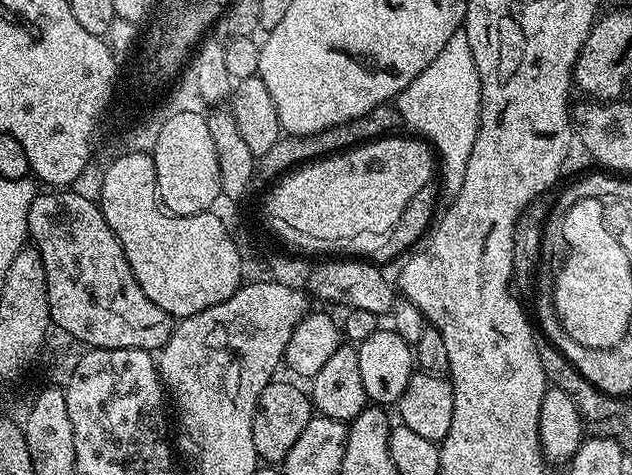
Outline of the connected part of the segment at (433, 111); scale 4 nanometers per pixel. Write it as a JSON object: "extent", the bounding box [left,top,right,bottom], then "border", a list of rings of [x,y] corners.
{"extent":[395,28,481,195],"border":[[[464,28],[457,29],[455,35],[451,35],[451,39],[447,39],[443,51],[439,51],[439,55],[435,55],[435,59],[431,59],[431,63],[427,67],[423,67],[423,71],[419,71],[419,75],[415,75],[415,79],[411,79],[411,83],[407,83],[407,87],[395,99],[395,104],[402,122],[406,126],[410,125],[414,134],[420,135],[424,140],[428,141],[434,154],[439,158],[439,181],[443,186],[445,184],[446,194],[452,195],[459,191],[459,187],[463,187],[463,175],[467,175],[467,159],[471,159],[471,147],[475,147],[475,139],[479,135],[479,127],[481,126],[481,80],[479,79],[479,71],[475,67],[475,55],[471,55],[471,43],[467,43],[467,35]]]}

